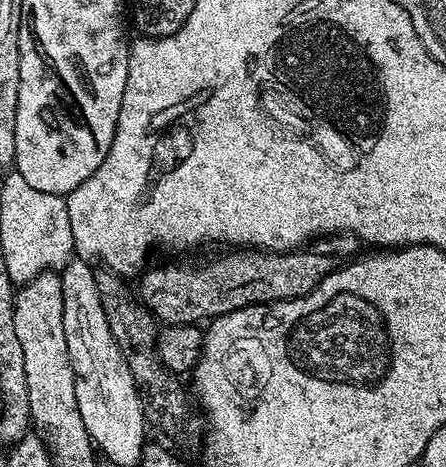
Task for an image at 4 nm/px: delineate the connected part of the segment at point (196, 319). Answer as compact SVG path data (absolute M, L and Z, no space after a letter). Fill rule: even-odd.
M299 249L287 253L271 251L228 251L225 257L216 257L209 265L168 265L165 269L152 269L139 278L138 297L145 309L164 325L194 325L207 322L251 305L267 305L273 301L309 294L328 275L339 268L340 261L328 253Z

